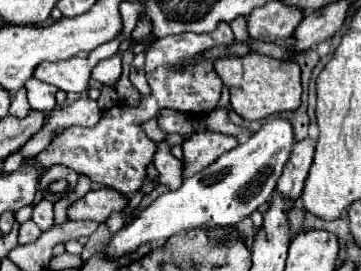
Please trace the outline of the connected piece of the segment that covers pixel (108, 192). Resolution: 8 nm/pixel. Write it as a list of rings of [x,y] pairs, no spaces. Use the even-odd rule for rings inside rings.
[[[99,188],[87,192],[69,208],[69,220],[95,220],[105,222],[113,212],[125,212],[129,198],[111,188]]]

